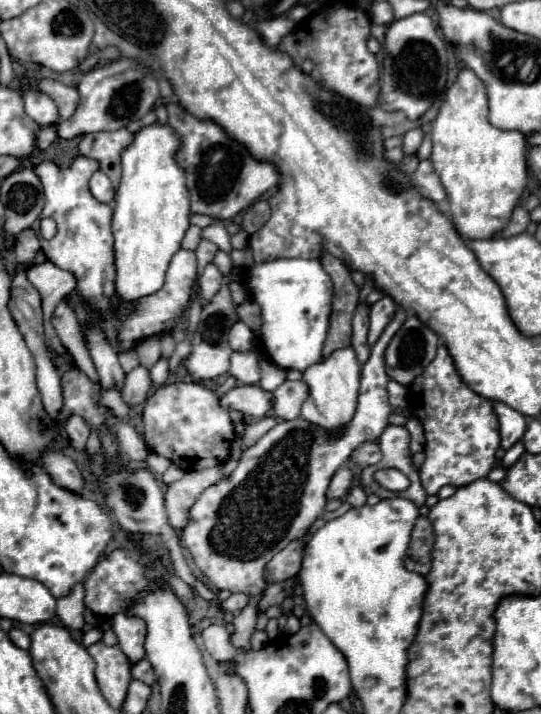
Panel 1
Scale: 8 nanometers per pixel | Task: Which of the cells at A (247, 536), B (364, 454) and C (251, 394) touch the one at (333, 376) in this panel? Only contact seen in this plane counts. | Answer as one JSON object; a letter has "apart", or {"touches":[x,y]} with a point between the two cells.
{"A":{"touches":[349,420]},"B":"apart","C":"apart"}

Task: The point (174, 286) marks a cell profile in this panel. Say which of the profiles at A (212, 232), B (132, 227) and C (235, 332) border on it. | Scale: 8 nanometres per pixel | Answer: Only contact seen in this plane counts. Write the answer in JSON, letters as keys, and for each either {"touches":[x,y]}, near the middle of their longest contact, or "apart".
{"A":"apart","B":{"touches":[164,279]},"C":"apart"}

